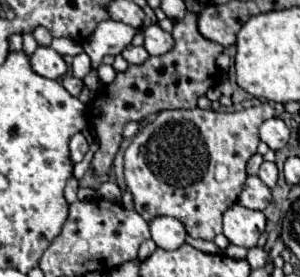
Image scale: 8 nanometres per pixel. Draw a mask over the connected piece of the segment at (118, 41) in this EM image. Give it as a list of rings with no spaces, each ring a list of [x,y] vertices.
[[[102,21],[96,27],[96,31],[90,35],[90,39],[82,45],[84,51],[88,51],[88,57],[92,59],[92,69],[100,67],[104,55],[124,51],[124,47],[130,45],[134,35],[136,35],[136,29],[126,23]]]

